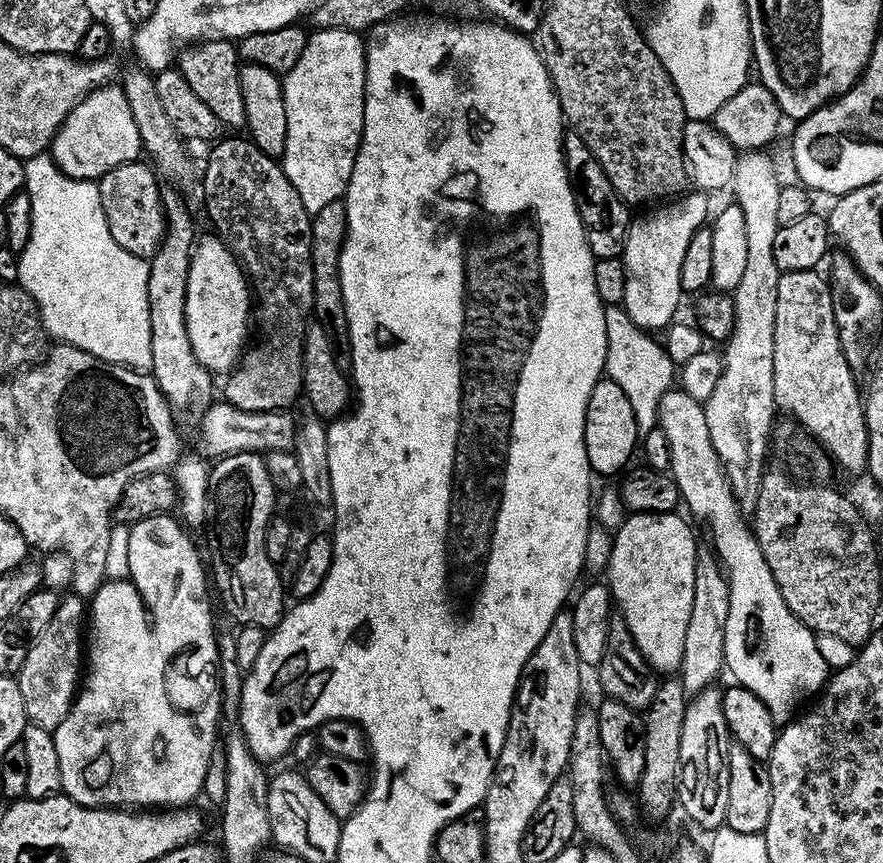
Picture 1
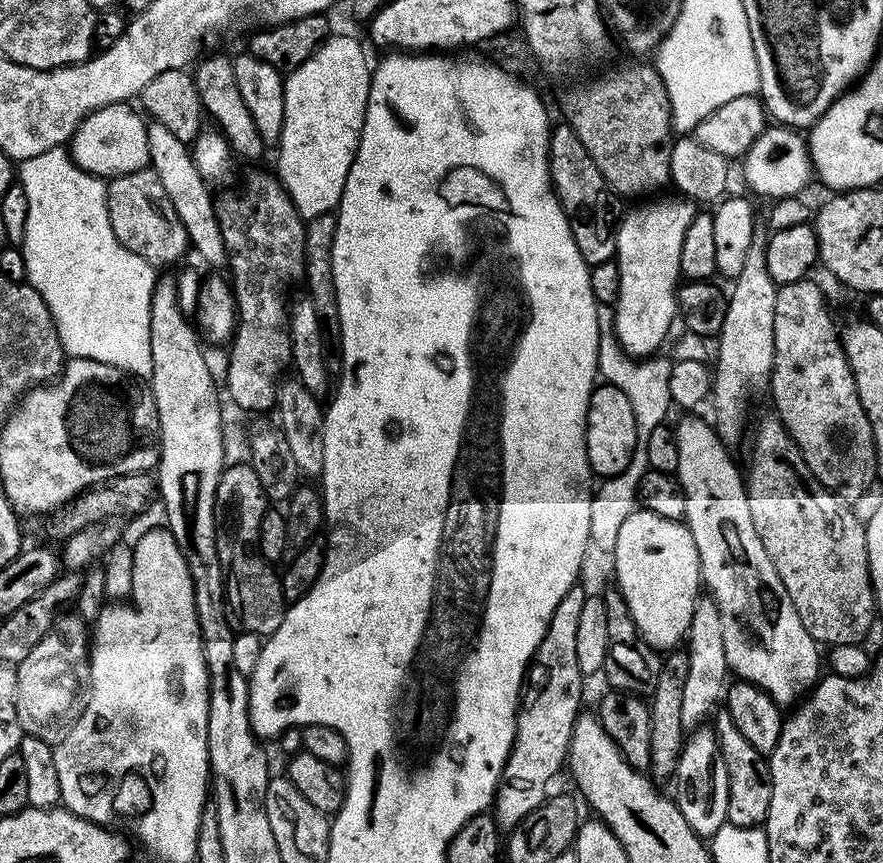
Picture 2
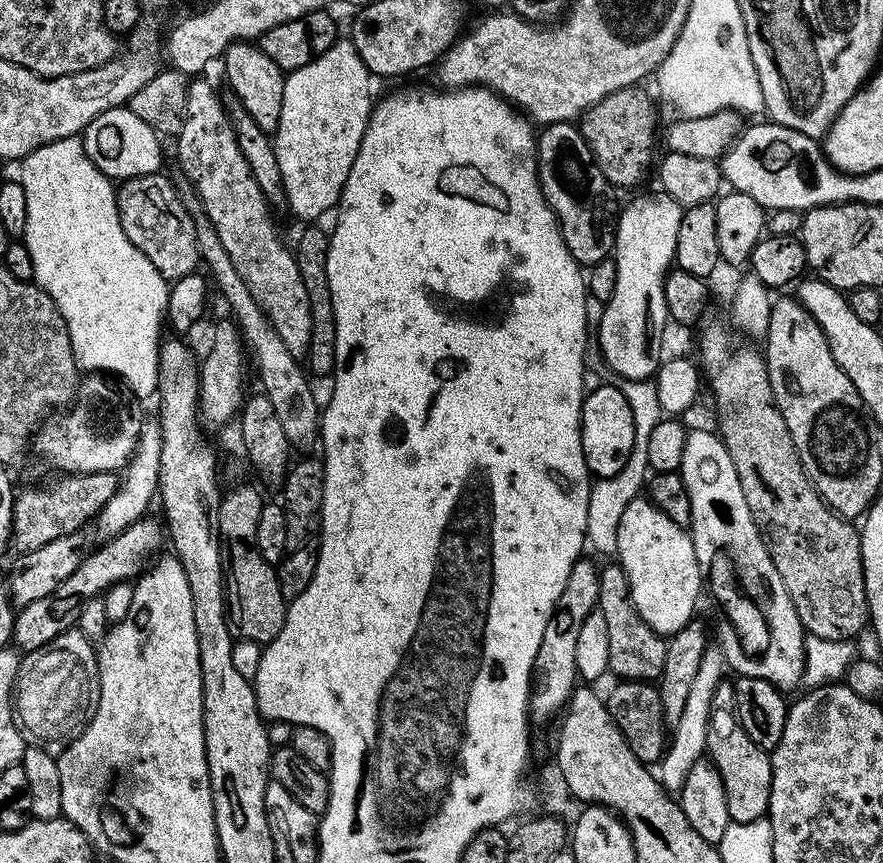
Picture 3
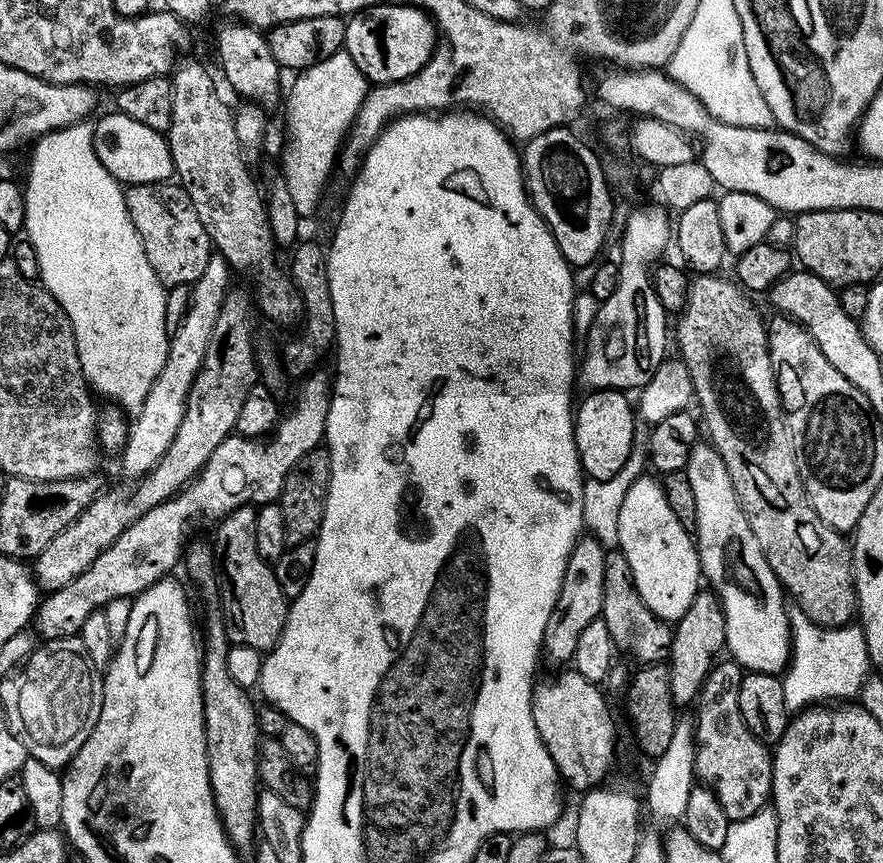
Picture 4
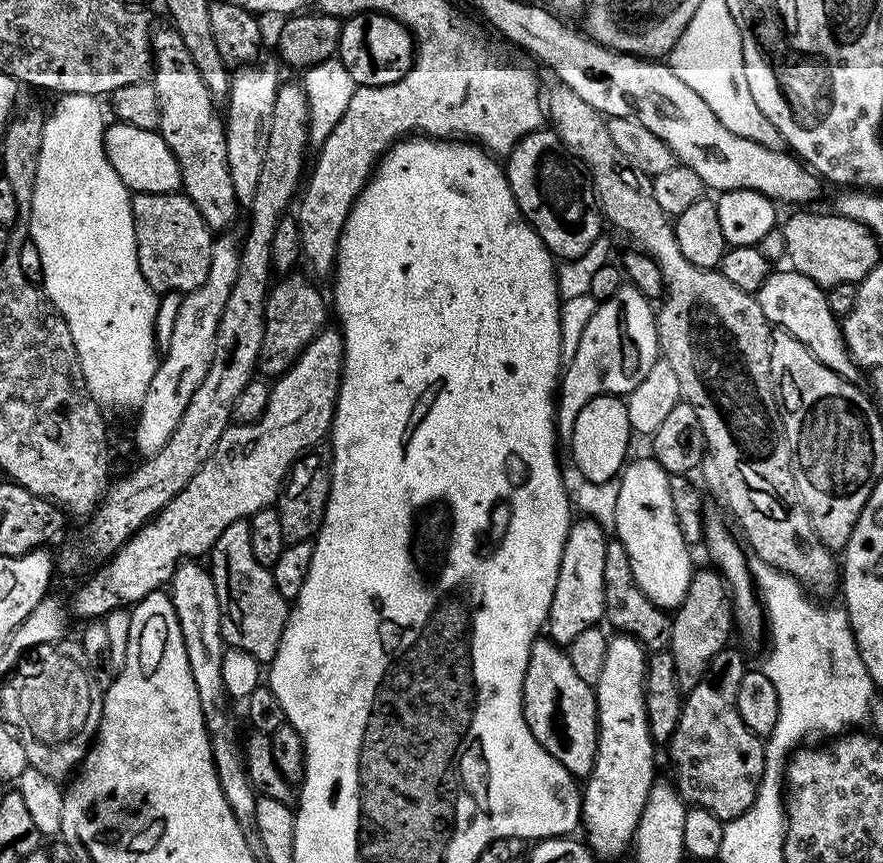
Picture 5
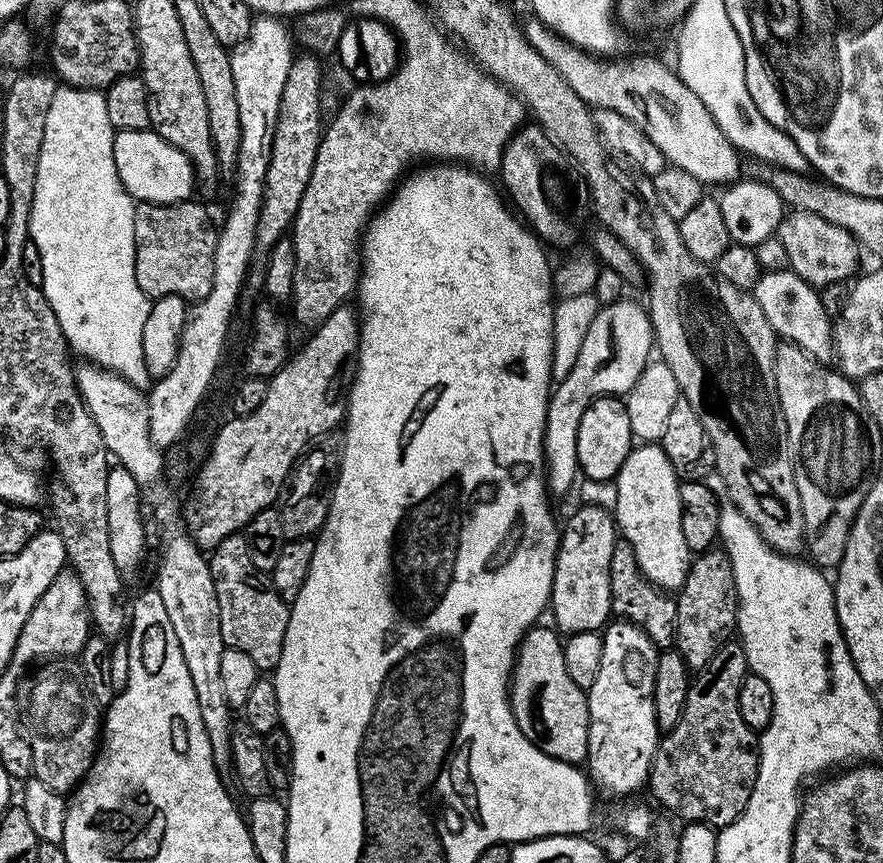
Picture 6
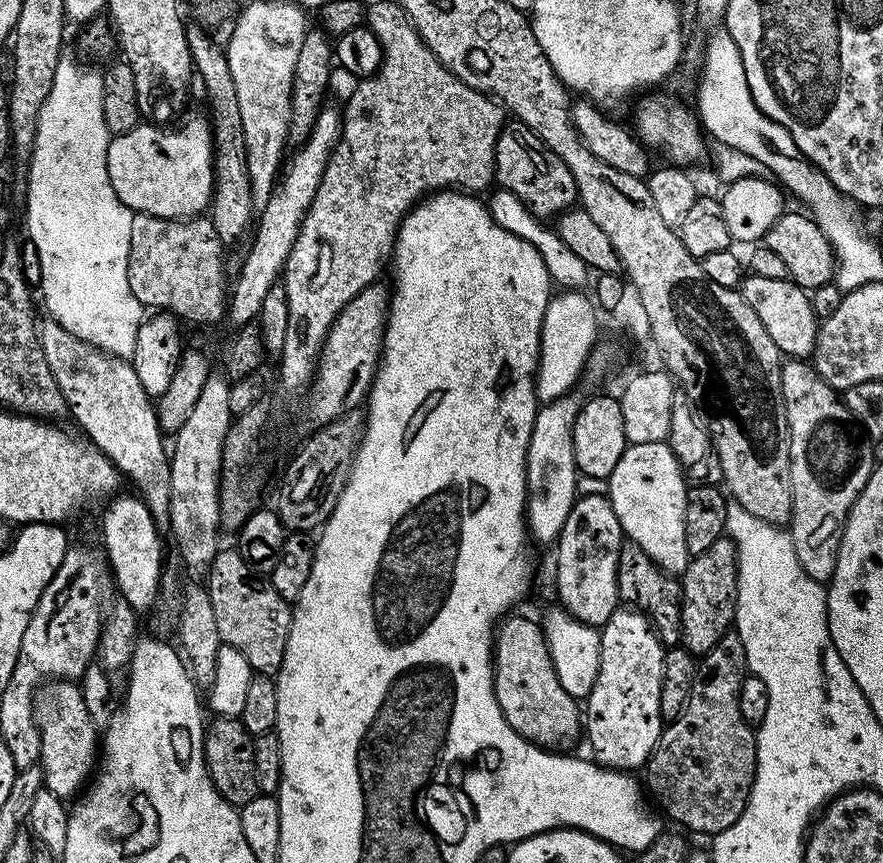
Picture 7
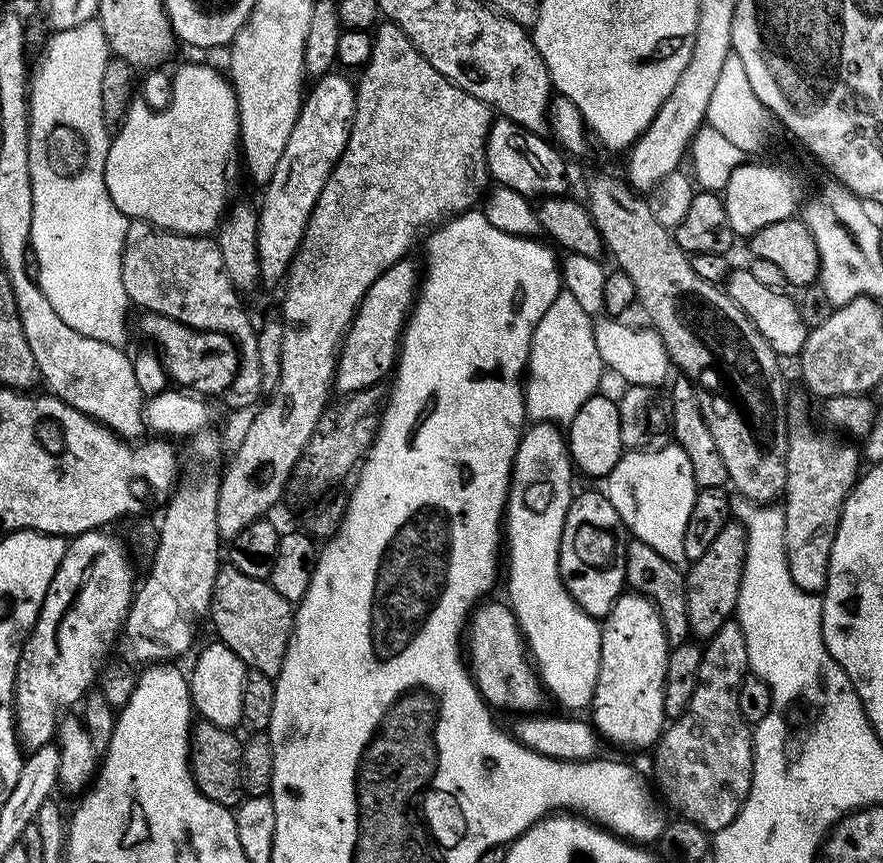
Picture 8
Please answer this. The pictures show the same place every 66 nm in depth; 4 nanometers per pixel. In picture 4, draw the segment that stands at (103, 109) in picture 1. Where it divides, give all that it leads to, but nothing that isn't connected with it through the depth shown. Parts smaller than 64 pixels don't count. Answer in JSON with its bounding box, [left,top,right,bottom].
[92,110,174,185]

